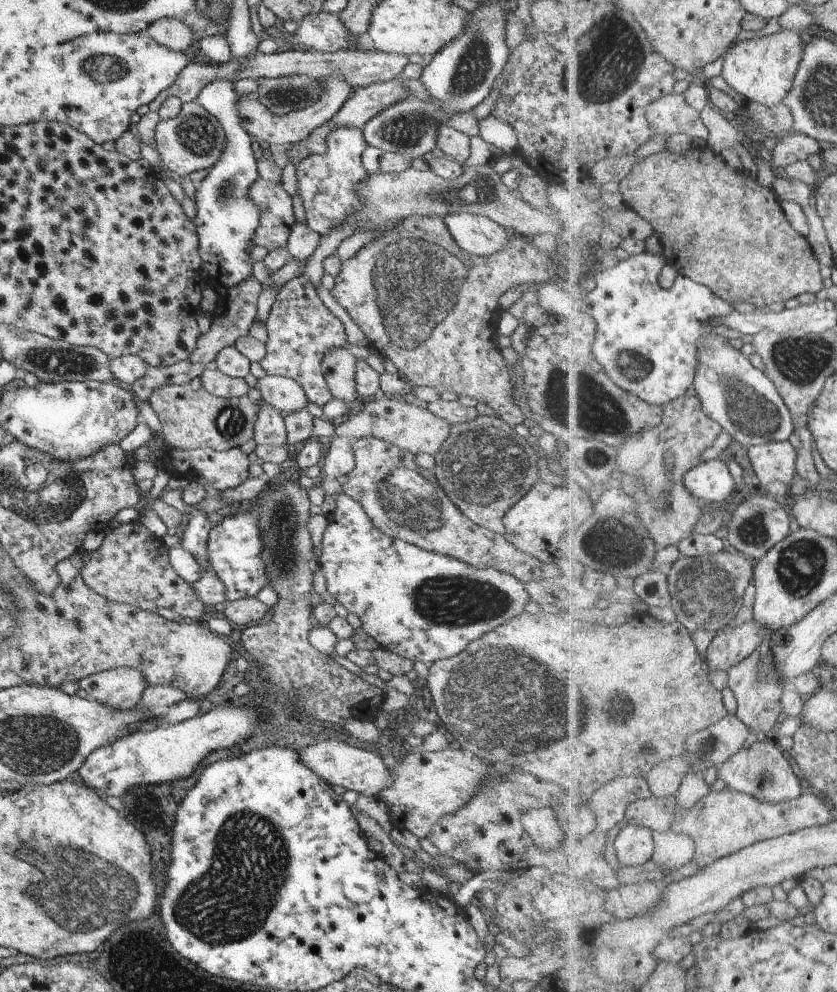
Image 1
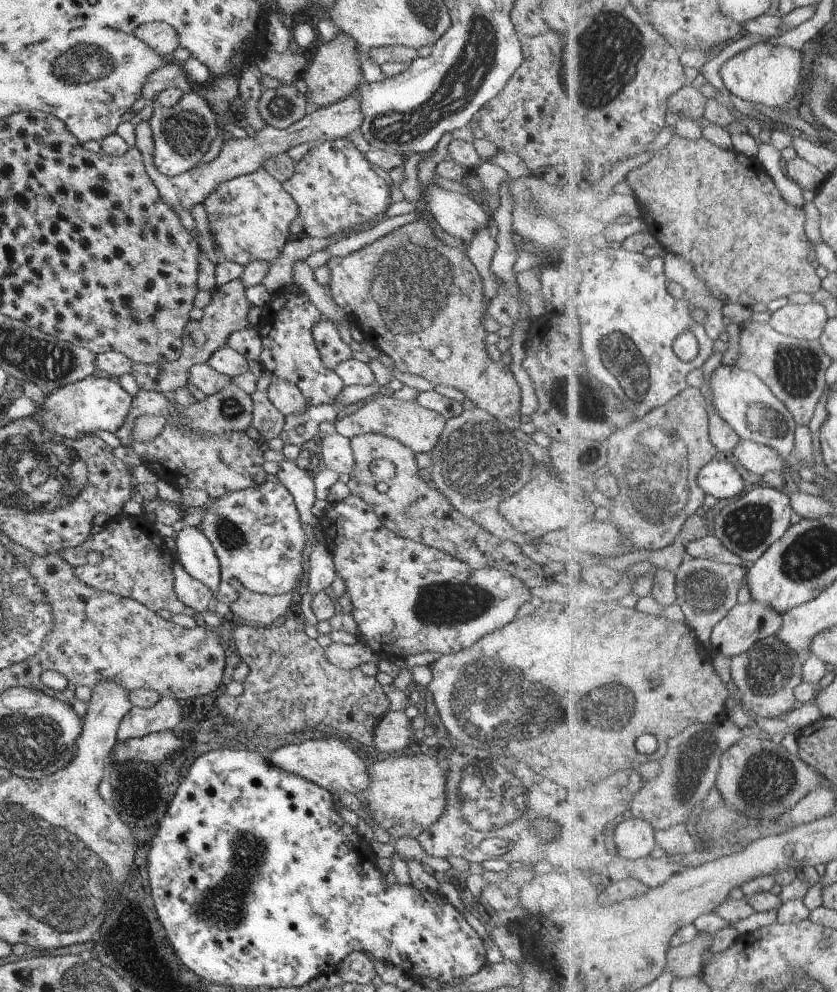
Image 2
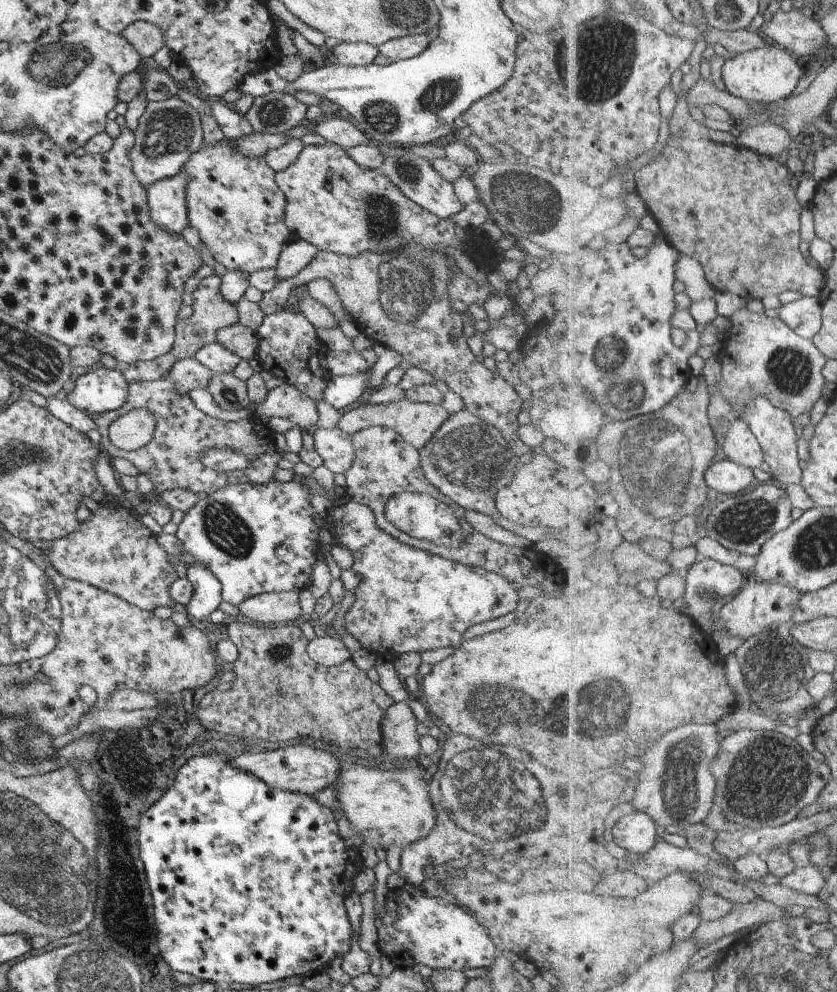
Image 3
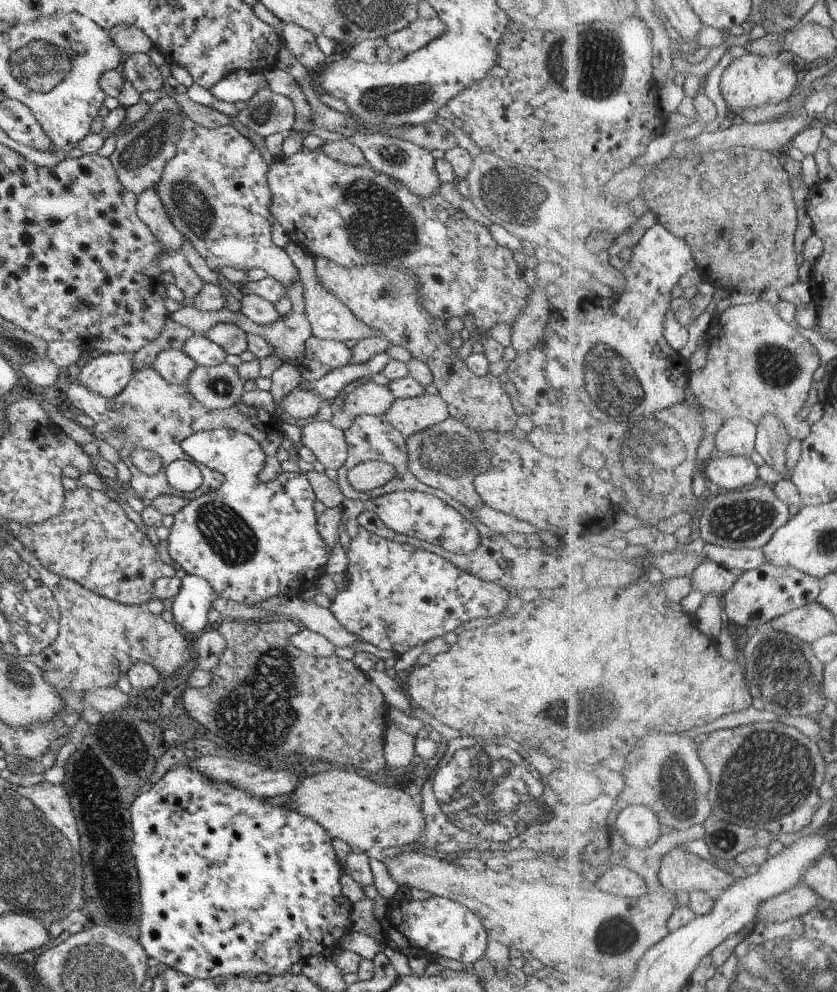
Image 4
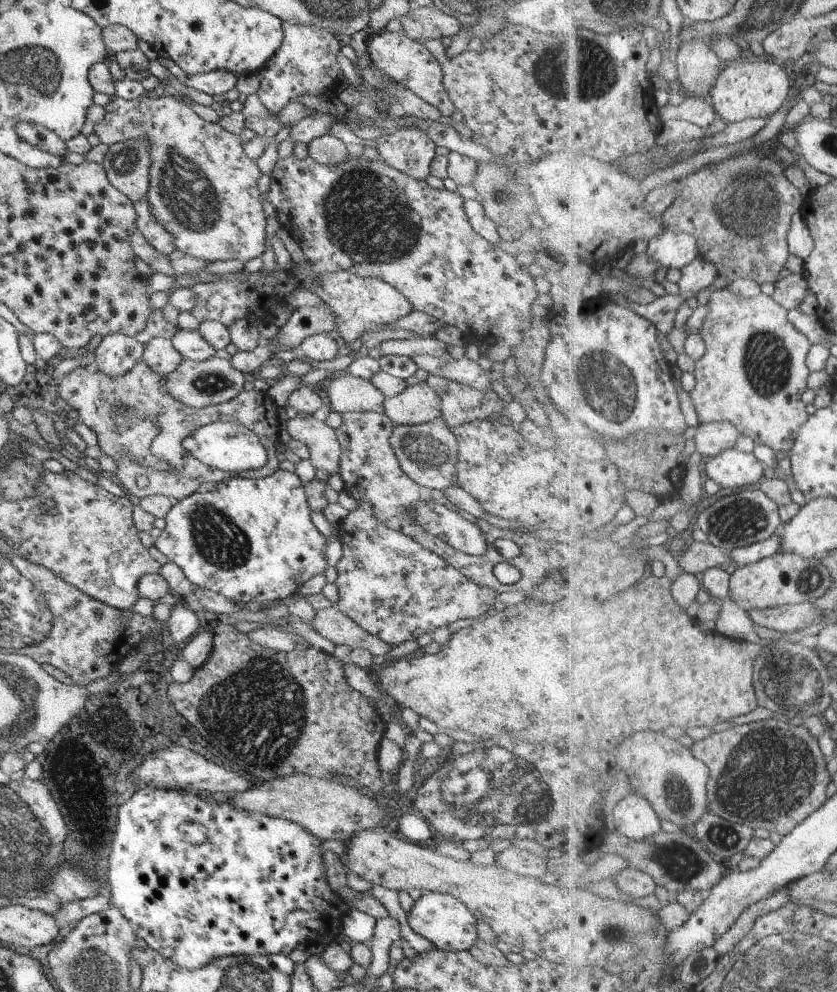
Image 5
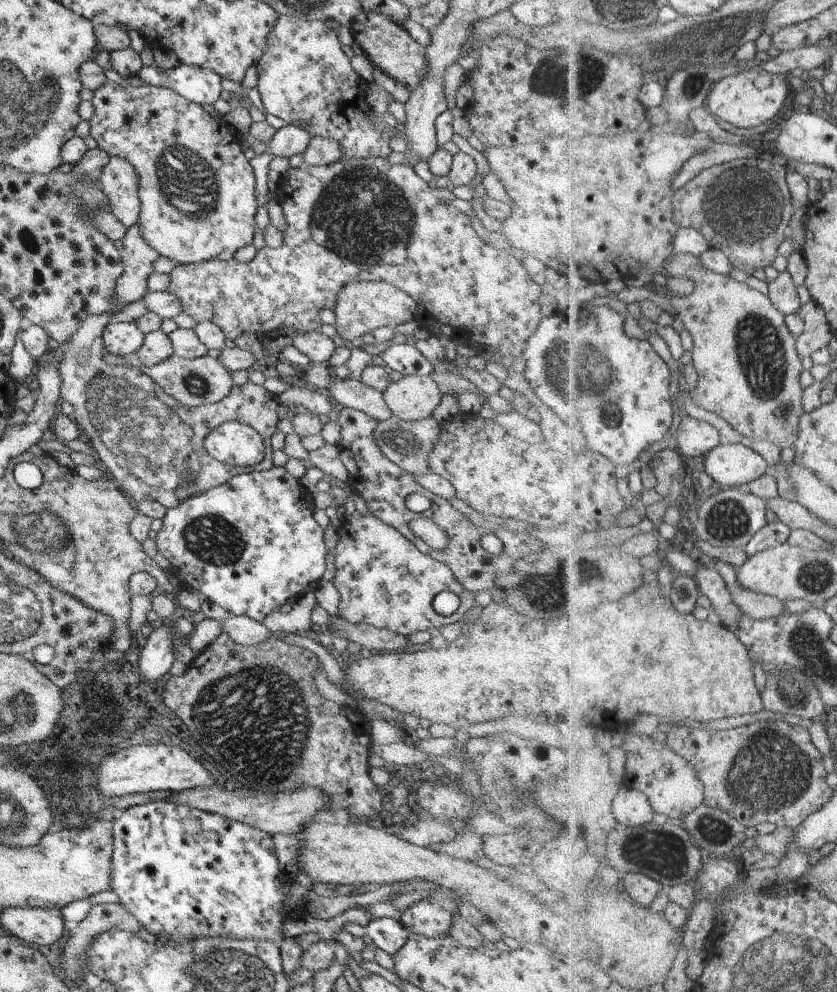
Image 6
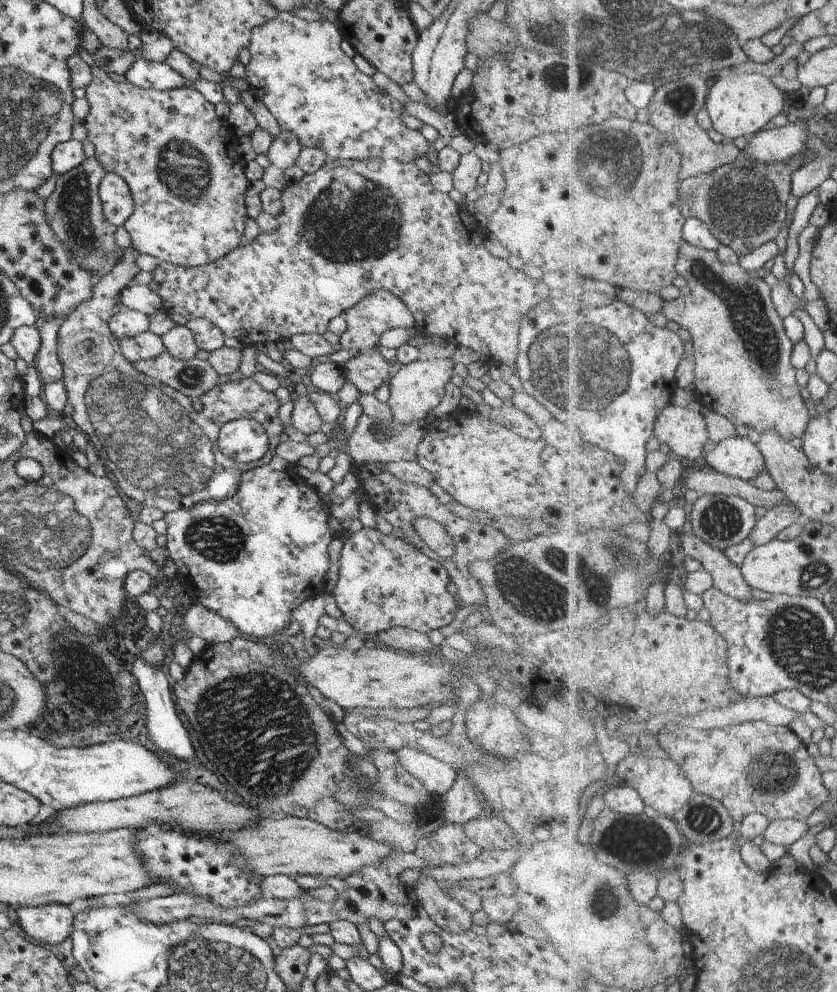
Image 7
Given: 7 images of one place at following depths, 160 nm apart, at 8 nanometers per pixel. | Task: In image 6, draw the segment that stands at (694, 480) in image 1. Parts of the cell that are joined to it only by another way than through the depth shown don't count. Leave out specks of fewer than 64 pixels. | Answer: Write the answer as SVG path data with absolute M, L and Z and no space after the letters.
M722 443L705 456L705 472L721 485L734 488L740 484L749 485L751 481L757 480L769 473L769 466L761 454L757 454L751 447L747 448L741 443Z

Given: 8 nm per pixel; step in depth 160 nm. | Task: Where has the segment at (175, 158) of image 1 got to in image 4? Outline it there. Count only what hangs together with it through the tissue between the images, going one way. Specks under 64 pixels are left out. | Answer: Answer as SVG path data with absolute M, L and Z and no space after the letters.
M163 95L149 105L145 114L129 130L116 138L114 151L108 156L118 181L134 195L153 187L162 177L166 162L175 154L176 141L183 122L180 106L171 97Z

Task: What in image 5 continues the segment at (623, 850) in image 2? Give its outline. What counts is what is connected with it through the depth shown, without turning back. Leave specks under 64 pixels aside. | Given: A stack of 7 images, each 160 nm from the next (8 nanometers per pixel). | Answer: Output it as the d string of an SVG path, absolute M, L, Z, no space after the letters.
M630 793L615 808L614 824L619 835L642 841L660 833L661 822L653 805L640 796Z

